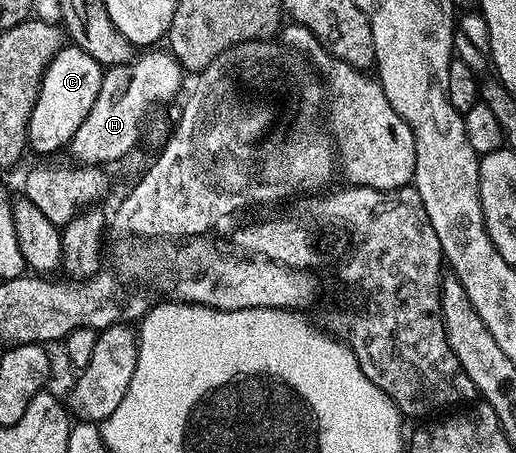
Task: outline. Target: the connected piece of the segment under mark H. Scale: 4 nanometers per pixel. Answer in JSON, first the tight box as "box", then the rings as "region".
{"box":[67,51,183,167],"region":[[[145,51],[122,65],[110,65],[101,78],[101,90],[79,131],[69,140],[67,153],[74,162],[83,165],[109,167],[112,161],[121,161],[137,145],[141,137],[141,120],[160,97],[173,97],[181,89],[183,70],[177,58],[168,51]]]}

